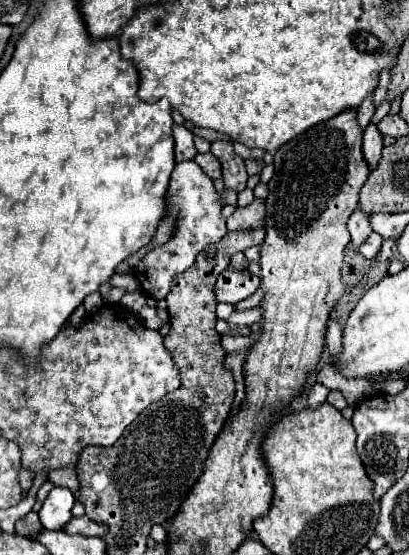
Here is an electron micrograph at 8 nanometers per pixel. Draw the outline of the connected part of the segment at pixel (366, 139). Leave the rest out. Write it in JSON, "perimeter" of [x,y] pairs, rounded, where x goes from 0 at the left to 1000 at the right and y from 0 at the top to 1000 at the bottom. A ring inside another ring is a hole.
{"perimeter":[[[907,220],[888,241],[888,277],[907,306],[922,299],[932,285],[932,270],[936,270],[936,241],[922,234],[922,223]]]}

